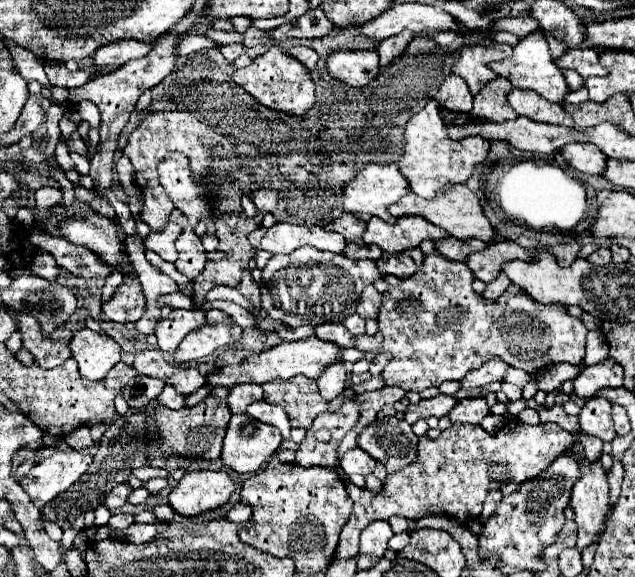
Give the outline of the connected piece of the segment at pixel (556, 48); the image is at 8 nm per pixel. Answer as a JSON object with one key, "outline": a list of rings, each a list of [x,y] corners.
{"outline":[[[544,32],[544,35],[547,39],[549,49],[554,60],[560,58],[570,49],[570,47],[565,43],[557,41],[552,34]]]}

